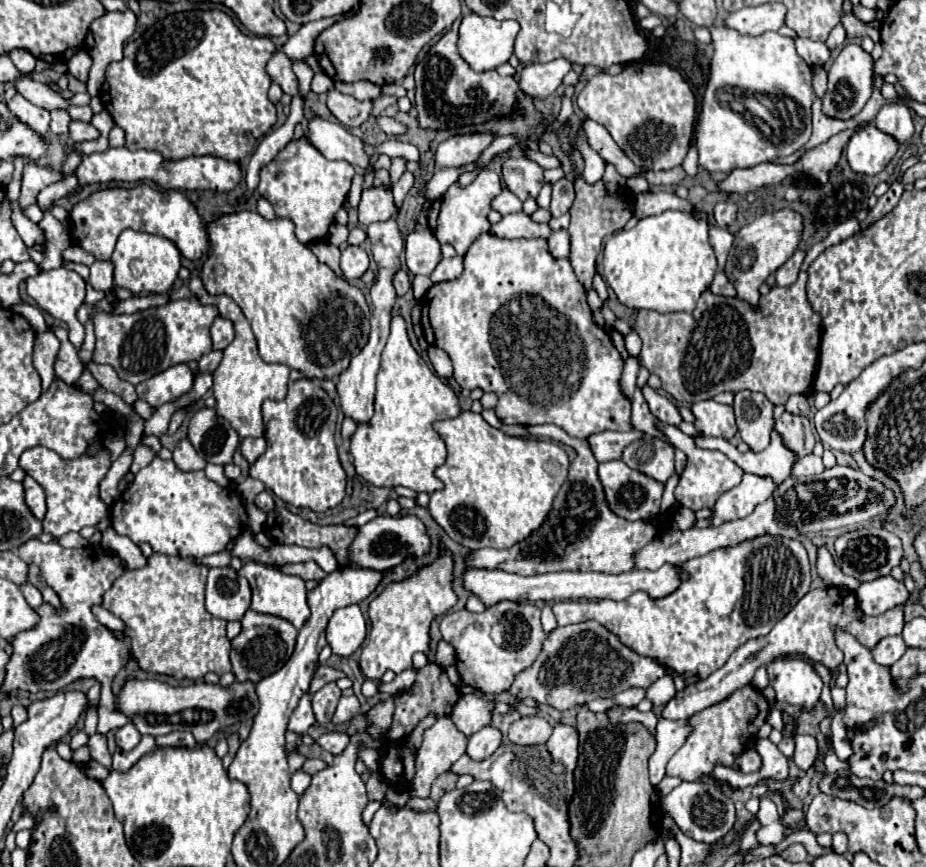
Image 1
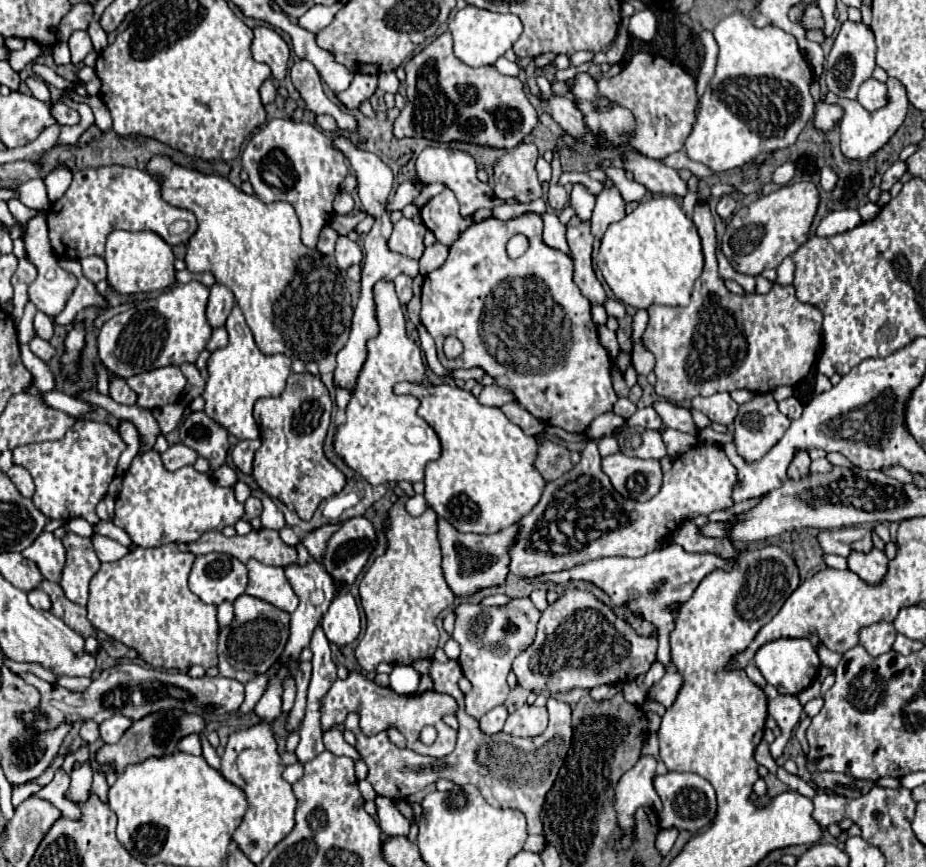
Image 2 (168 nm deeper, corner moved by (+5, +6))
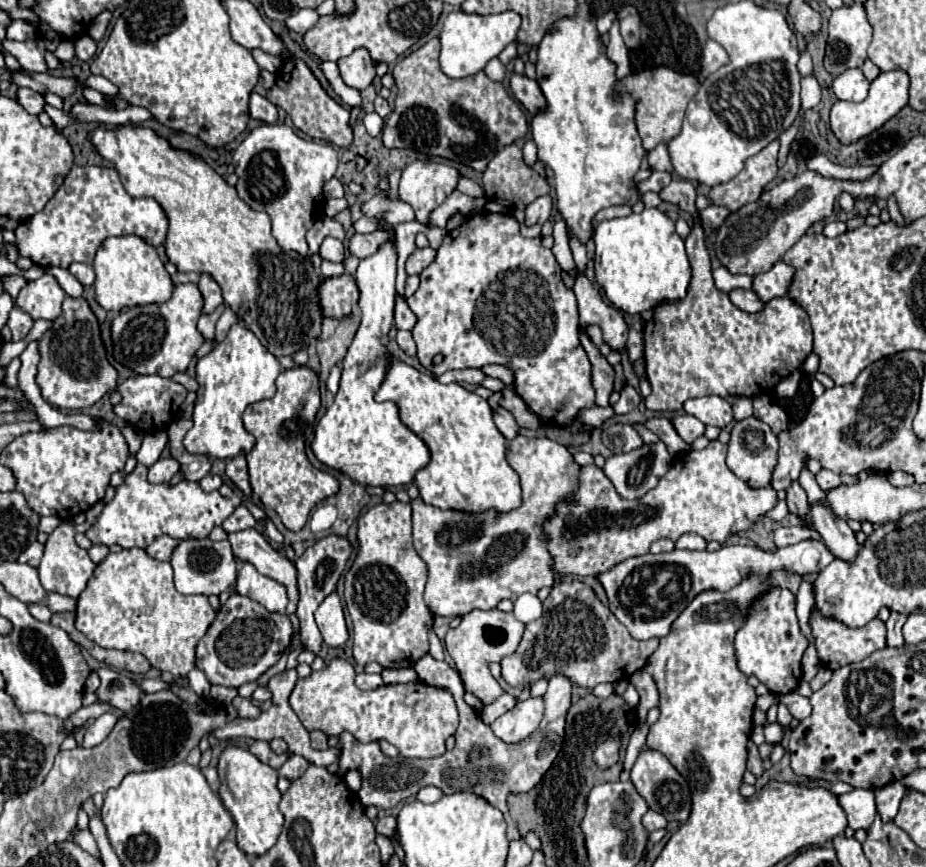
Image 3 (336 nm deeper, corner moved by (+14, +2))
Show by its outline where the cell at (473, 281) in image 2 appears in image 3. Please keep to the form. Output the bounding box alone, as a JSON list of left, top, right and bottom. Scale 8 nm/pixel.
[406,213,594,427]

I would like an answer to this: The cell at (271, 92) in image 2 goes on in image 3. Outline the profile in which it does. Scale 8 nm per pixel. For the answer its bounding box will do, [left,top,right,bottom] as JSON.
[250,93,278,123]

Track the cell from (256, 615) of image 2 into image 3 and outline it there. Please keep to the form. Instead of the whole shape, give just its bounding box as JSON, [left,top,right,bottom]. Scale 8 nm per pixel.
[196,593,292,687]

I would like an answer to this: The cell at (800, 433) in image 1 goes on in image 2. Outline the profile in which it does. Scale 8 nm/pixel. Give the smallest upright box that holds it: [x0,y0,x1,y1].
[787,451,811,479]

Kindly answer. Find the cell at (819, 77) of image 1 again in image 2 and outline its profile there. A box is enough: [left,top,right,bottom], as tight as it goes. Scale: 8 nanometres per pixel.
[825,79,907,161]

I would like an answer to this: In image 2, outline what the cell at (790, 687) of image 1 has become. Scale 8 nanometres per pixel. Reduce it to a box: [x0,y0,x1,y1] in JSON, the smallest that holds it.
[755,639,821,695]

